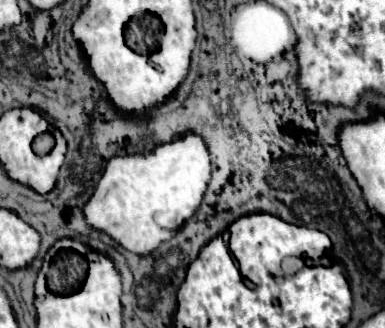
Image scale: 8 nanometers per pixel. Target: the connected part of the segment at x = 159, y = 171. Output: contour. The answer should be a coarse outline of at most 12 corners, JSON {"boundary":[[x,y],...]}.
{"boundary":[[192,131],[108,161],[86,221],[132,253],[172,239],[212,173]]}

